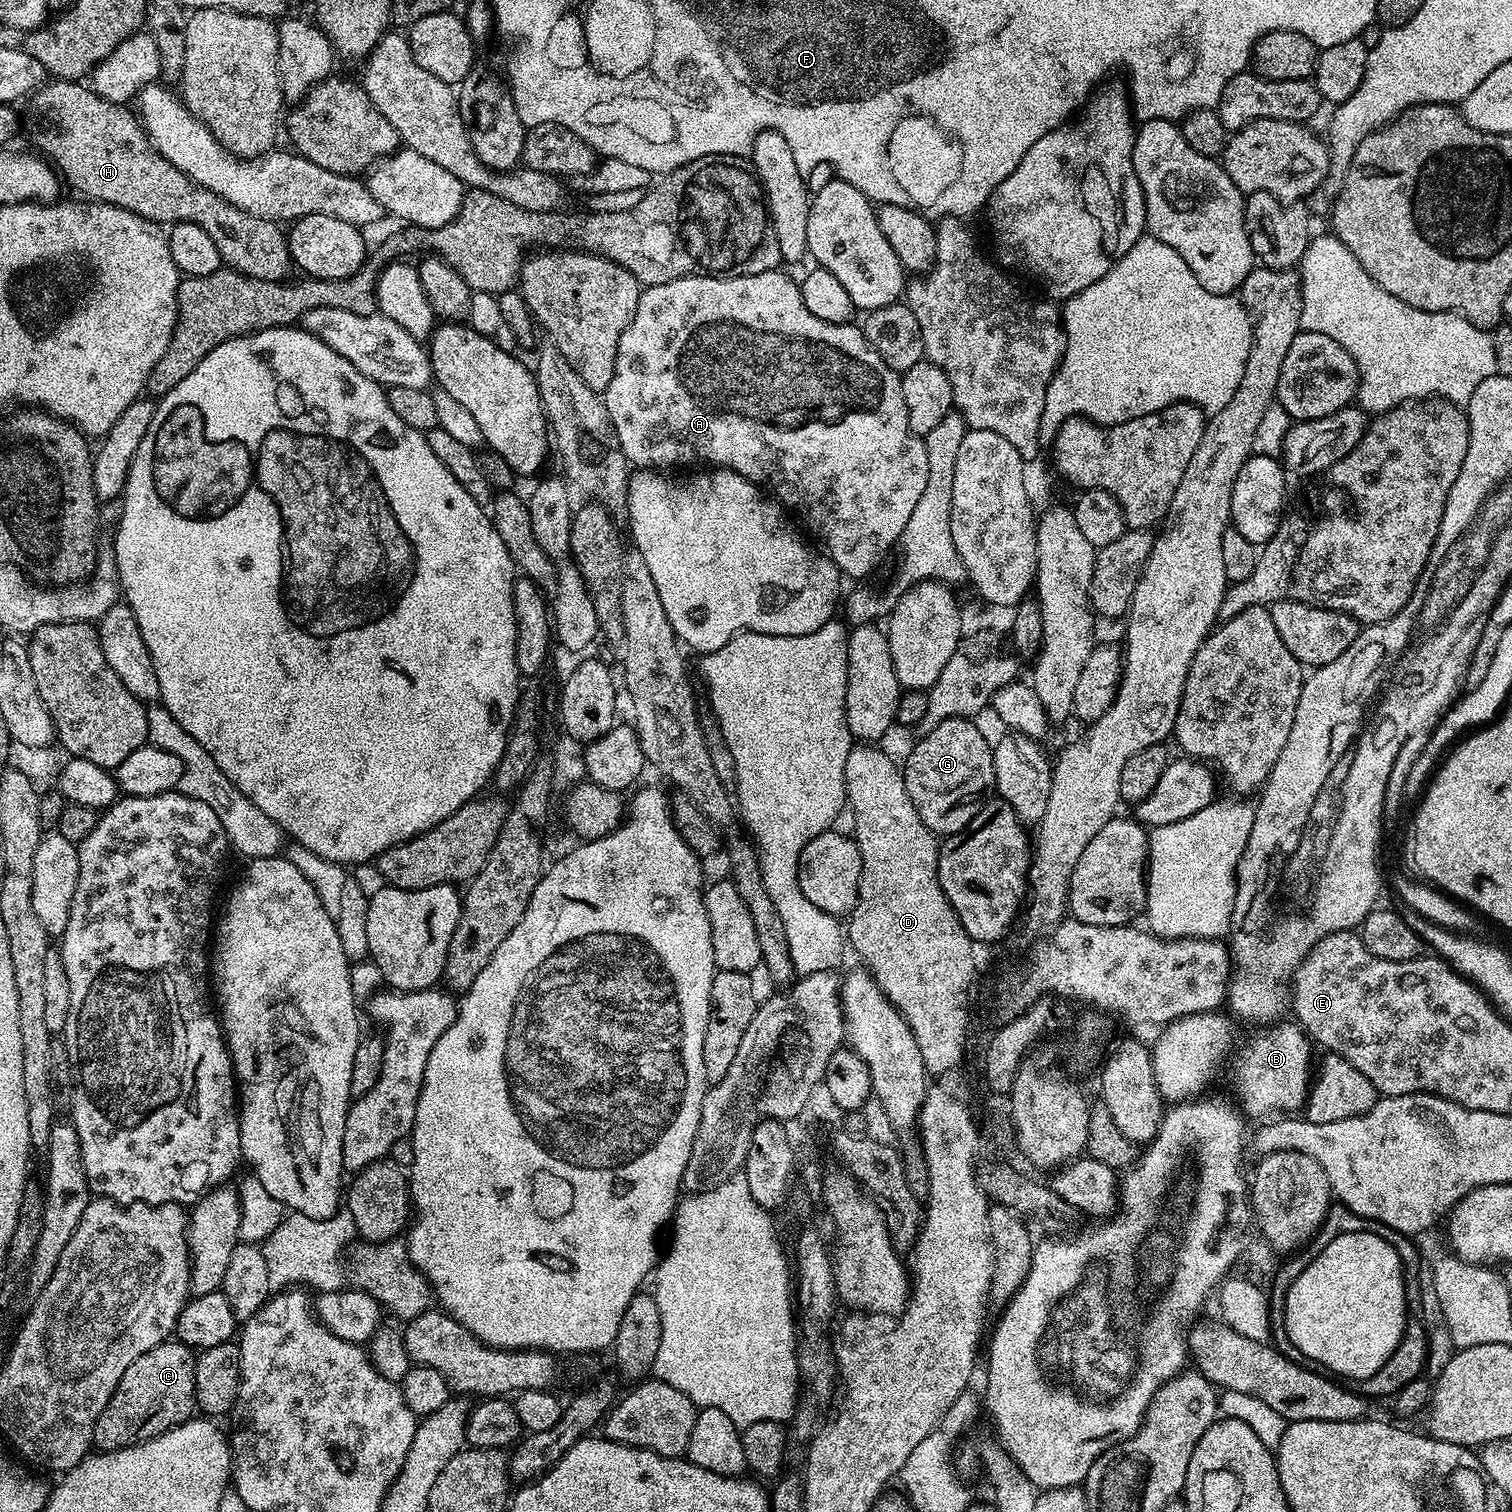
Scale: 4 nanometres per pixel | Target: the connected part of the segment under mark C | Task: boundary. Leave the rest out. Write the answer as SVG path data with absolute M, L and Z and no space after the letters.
M169 1338L154 1346L154 1350L146 1350L146 1354L134 1358L134 1362L126 1366L122 1382L118 1382L110 1402L106 1402L94 1426L93 1445L102 1452L129 1448L131 1444L153 1440L166 1430L193 1419L197 1411L194 1390L196 1358L197 1353L193 1349L175 1338Z

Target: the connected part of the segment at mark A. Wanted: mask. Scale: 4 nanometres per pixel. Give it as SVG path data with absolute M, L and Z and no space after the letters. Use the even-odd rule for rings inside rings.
M784 270L753 276L683 276L662 286L645 287L638 298L638 310L618 342L614 378L610 378L610 386L602 393L622 454L636 470L668 470L671 464L705 460L708 463L705 465L730 468L742 474L751 484L769 484L776 491L775 499L789 509L792 507L808 523L809 530L824 543L823 551L845 577L860 580L870 575L884 554L897 547L900 535L906 530L906 522L910 522L910 513L918 506L918 498L922 498L930 465L926 463L923 439L910 430L900 376L872 349L863 327L856 325L855 328L854 325L852 322L831 324L814 318L814 314L806 310L806 302L802 302L799 283L795 279L792 281Z

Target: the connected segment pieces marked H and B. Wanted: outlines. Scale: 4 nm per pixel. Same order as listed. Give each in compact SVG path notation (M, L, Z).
M55 78L49 79L44 87L35 93L35 100L37 106L52 119L52 128L46 129L40 136L39 151L51 161L67 187L69 184L74 191L81 192L89 201L125 208L158 225L202 226L202 230L210 234L214 246L218 246L220 259L227 267L250 278L282 281L289 279L288 271L293 271L294 265L285 229L275 220L264 220L260 216L251 216L248 212L241 211L218 194L198 186L188 176L182 175L149 144L143 123L133 109L131 112L131 107L110 102L83 83Z
M1277 1022L1257 1031L1260 1033L1253 1040L1245 1042L1244 1049L1237 1054L1232 1064L1232 1088L1237 1096L1235 1099L1249 1117L1296 1114L1299 1108L1301 1111L1305 1107L1308 1099L1310 1077L1314 1072L1314 1044L1303 1028L1292 1022L1284 1023L1288 1022Z

